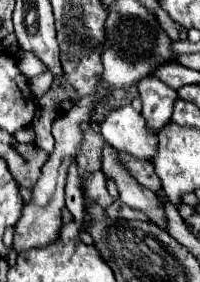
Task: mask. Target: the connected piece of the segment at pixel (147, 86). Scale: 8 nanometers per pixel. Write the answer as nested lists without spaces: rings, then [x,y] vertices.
[[[146,79],[138,83],[140,99],[142,99],[142,115],[146,119],[146,127],[152,133],[158,133],[160,127],[164,127],[168,121],[171,121],[174,99],[178,97],[177,91],[168,87],[166,83]]]

